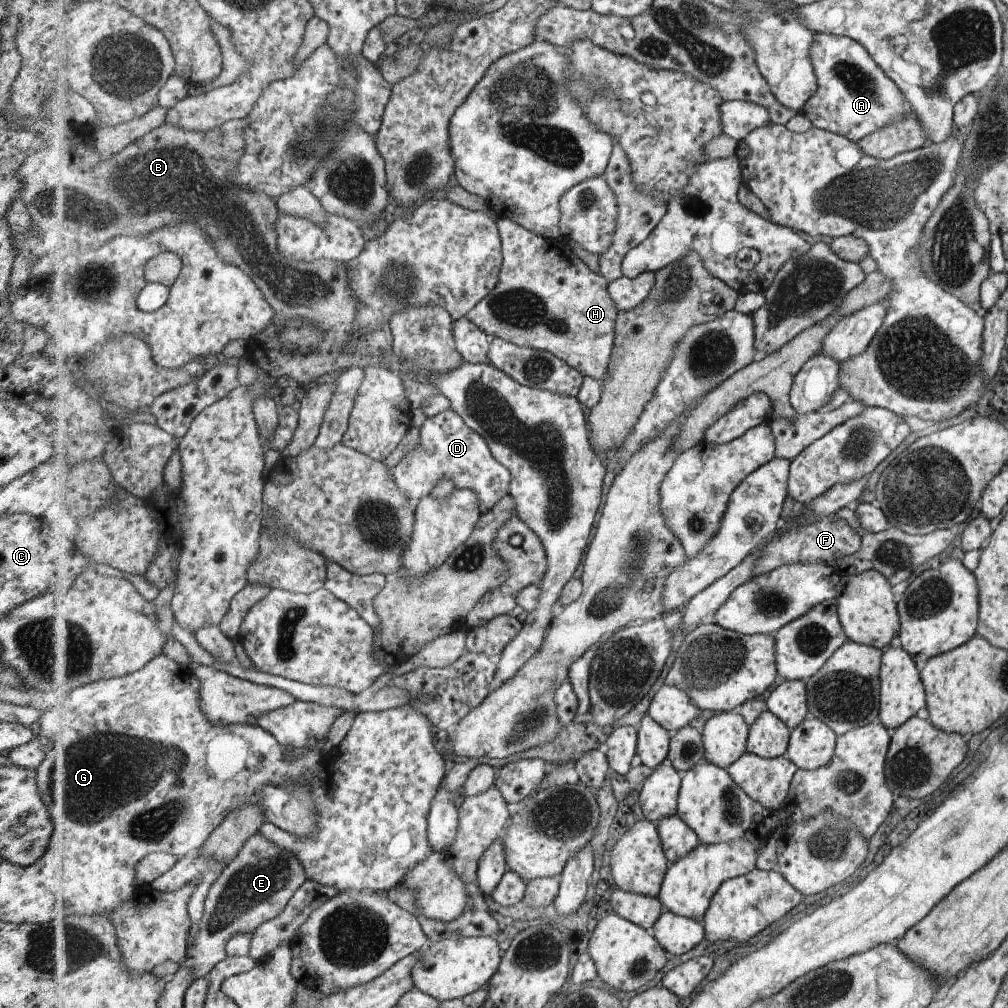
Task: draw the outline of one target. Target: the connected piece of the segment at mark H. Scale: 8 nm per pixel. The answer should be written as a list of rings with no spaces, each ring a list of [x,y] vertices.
[[[501,213],[498,214],[498,224],[504,257],[499,284],[466,317],[487,335],[519,347],[549,351],[572,368],[578,369],[585,378],[591,376],[602,382],[614,355],[619,313],[618,305],[610,294],[610,282],[605,276],[589,270],[589,266],[575,255],[565,240],[547,239],[530,232]]]

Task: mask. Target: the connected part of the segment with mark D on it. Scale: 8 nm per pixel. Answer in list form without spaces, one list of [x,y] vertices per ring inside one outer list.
[[[449,408],[433,418],[427,418],[420,432],[419,448],[408,452],[404,460],[396,464],[396,468],[392,470],[399,488],[415,503],[435,491],[437,484],[444,479],[455,482],[457,489],[471,488],[483,505],[482,514],[490,512],[490,509],[497,506],[499,500],[510,495],[512,482],[510,470],[495,460],[483,436],[471,429],[455,410]]]

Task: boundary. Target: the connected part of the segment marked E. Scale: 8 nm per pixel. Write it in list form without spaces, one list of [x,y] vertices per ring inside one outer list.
[[[263,834],[251,836],[243,851],[229,863],[207,896],[199,932],[195,940],[188,944],[184,964],[193,970],[194,978],[206,977],[219,962],[225,960],[227,944],[239,932],[255,933],[263,924],[280,916],[307,880],[306,869],[295,852],[282,850],[279,844],[273,844]]]

